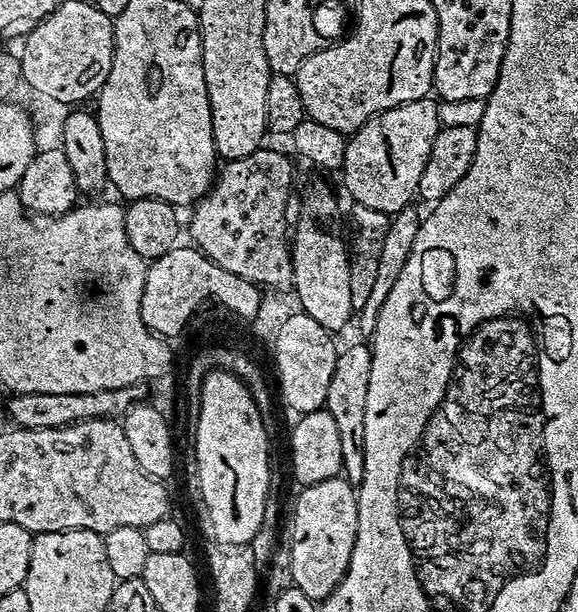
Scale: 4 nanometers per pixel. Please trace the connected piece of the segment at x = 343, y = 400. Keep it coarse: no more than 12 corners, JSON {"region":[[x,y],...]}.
{"region":[[373,350],[338,352],[325,411],[340,432],[342,471],[364,477],[364,413]]}

